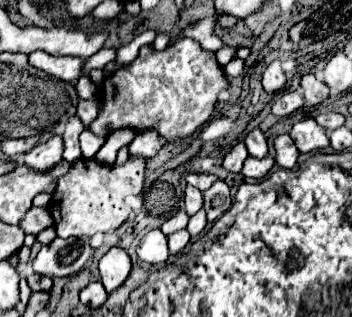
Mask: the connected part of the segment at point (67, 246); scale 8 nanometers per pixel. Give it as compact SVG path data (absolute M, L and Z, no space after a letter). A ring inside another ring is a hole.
M89 236L83 238L55 238L51 244L43 246L33 260L33 270L37 274L55 276L71 276L77 274L85 262L91 258L93 250L89 244Z

